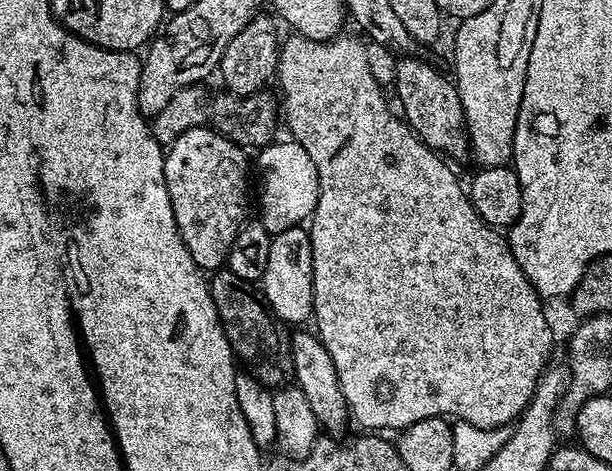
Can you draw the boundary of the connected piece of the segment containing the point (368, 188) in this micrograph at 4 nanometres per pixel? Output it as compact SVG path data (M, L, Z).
M291 36L291 39L284 41L279 47L279 69L277 71L277 83L279 82L278 93L281 95L281 110L287 113L287 126L291 129L290 137L309 154L313 165L317 170L319 177L319 199L317 200L314 214L309 219L309 233L311 236L311 247L313 248L313 304L315 312L313 315L314 329L317 331L317 337L321 340L321 344L329 352L329 356L333 360L333 368L335 375L339 381L339 391L343 393L343 399L347 401L347 408L352 419L355 418L364 426L367 432L387 432L383 430L395 430L394 432L402 432L408 426L417 424L426 418L443 418L450 416L452 419L468 422L475 425L479 429L497 429L506 427L508 424L514 423L519 415L531 405L531 397L537 388L537 380L542 376L544 370L549 365L547 357L551 354L551 326L547 323L547 314L543 311L545 306L544 299L540 298L537 291L533 288L533 284L525 276L525 272L521 272L521 268L517 264L517 260L513 256L508 239L503 238L496 227L491 226L485 220L481 220L478 213L471 204L468 191L459 183L459 178L446 166L444 159L440 157L435 150L429 148L422 142L418 135L410 129L407 123L396 111L391 111L391 106L387 103L387 98L383 95L383 90L379 87L379 82L375 79L375 74L371 71L371 62L367 59L367 50L355 38L343 38L344 36L336 36L329 38L325 42L317 40L309 40L298 36Z

